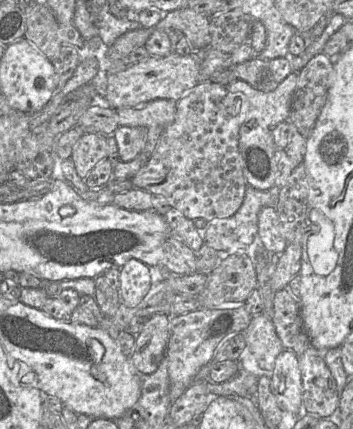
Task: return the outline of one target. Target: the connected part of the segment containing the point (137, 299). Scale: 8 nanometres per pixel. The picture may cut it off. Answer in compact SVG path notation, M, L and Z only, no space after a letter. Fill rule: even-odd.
M131 259L120 268L120 303L135 307L145 298L152 285L150 267Z

